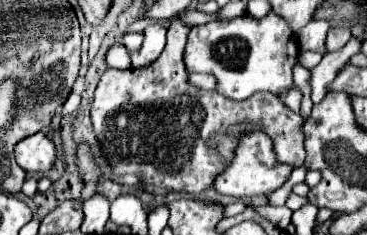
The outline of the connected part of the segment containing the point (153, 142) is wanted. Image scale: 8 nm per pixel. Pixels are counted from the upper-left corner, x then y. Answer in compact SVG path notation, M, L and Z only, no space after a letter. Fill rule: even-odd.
M174 21L172 27L168 29L166 47L152 65L142 69L124 69L124 71L108 69L102 75L94 93L92 123L96 137L102 145L102 151L108 157L110 165L114 167L112 179L132 189L148 191L154 197L180 191L198 195L206 189L212 189L214 179L230 165L240 135L250 131L264 131L266 135L270 135L278 159L282 159L282 163L294 163L296 167L300 167L306 157L304 137L302 137L304 119L300 115L294 115L274 93L272 95L258 93L246 101L232 101L226 99L224 95L218 95L216 91L204 91L188 85L188 73L186 67L182 67L182 47L186 45L188 33L190 27L182 25L180 21Z

